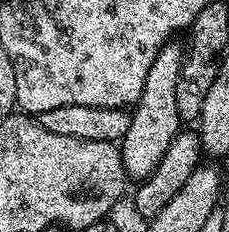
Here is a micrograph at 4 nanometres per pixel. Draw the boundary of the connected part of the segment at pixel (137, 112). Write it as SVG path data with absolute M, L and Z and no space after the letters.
M169 42L158 50L158 58L154 58L150 71L146 74L146 86L142 86L142 94L131 109L130 126L126 126L126 134L118 141L122 154L122 166L125 177L139 182L144 180L162 162L162 154L166 154L170 142L182 131L182 121L178 114L178 106L174 95L174 86L178 86L178 74L182 70L184 48Z

